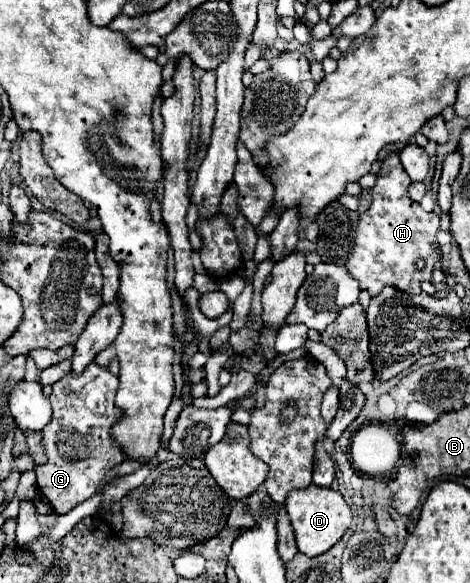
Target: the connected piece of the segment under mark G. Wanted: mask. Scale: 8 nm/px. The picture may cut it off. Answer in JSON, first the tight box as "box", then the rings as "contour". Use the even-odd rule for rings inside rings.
{"box":[34,361,126,515],"contour":[[[92,361],[80,375],[68,373],[52,385],[52,419],[42,429],[42,447],[48,461],[36,465],[34,471],[40,495],[46,497],[52,511],[58,515],[90,499],[100,489],[104,475],[126,461],[124,449],[120,449],[112,435],[112,427],[122,417],[122,409],[114,403],[118,383],[114,373]]]}

